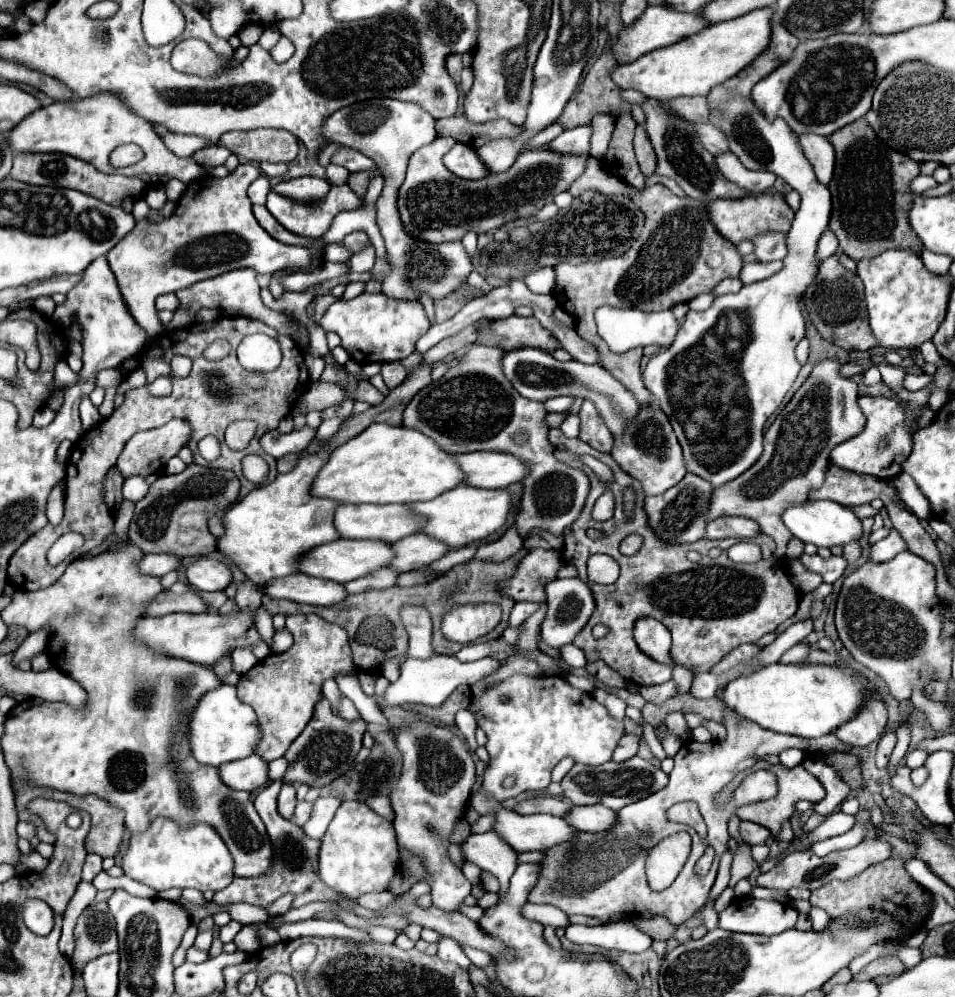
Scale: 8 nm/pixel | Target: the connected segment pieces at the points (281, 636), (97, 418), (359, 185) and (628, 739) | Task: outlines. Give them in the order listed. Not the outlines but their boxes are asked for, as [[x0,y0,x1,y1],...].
[[271,629,293,653],[79,397,102,431],[349,171,379,199],[611,735,639,763]]

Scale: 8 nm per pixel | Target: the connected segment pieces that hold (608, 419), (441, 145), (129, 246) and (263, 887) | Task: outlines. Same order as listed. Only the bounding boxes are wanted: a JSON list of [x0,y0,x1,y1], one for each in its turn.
[[501,347,639,435],[399,137,587,243],[107,163,311,339],[213,779,343,907]]

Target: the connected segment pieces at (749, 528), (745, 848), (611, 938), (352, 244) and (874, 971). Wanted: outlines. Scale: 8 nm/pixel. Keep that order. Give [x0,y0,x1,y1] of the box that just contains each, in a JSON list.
[[705,517,761,539],[731,845,757,887],[565,921,651,953],[343,231,369,253],[853,955,905,981]]

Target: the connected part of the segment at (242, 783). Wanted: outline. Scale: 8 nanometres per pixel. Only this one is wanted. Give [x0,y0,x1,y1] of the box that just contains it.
[217,755,267,791]

